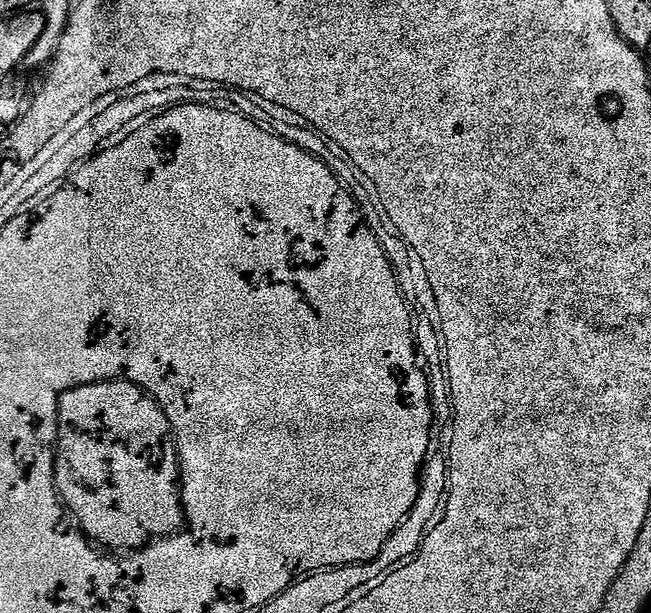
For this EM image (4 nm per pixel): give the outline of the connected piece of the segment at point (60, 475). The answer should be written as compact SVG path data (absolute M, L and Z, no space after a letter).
M99 380L96 384L84 384L81 388L72 388L60 397L60 435L56 438L56 483L67 515L91 541L108 540L107 547L112 550L135 550L146 547L153 540L175 536L186 524L184 503L180 497L181 480L182 460L176 454L176 441L170 422L163 410L156 404L154 397L143 392L137 384L131 384L128 380Z

